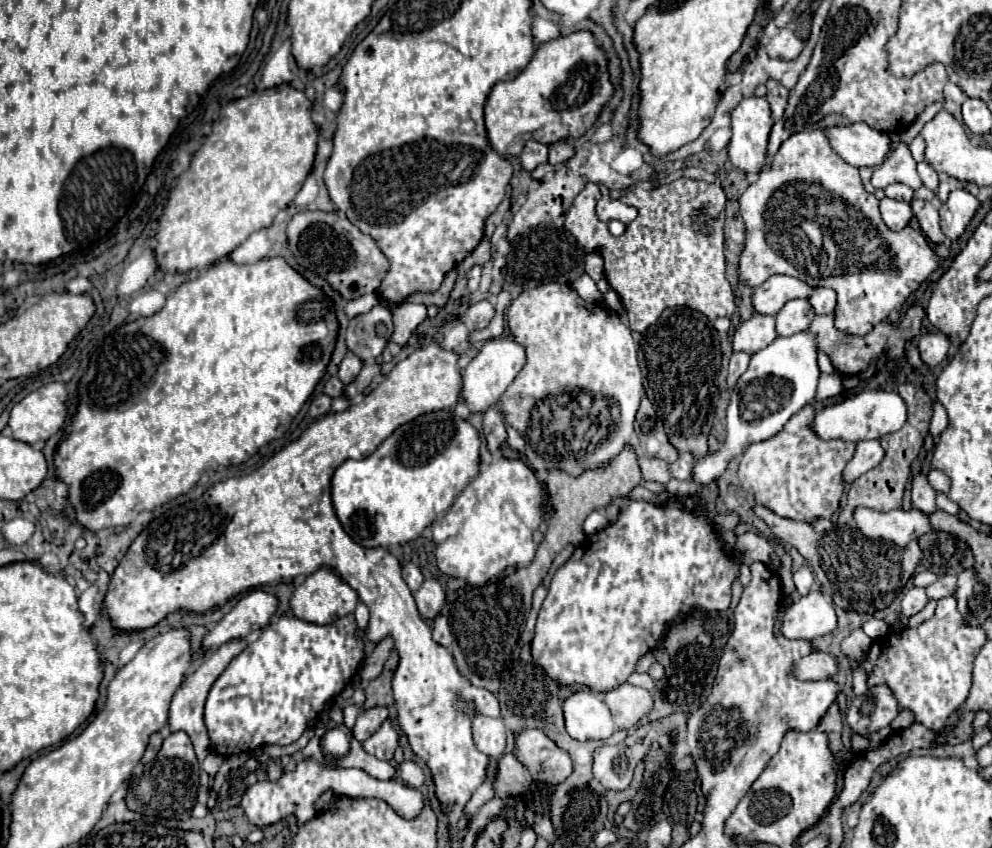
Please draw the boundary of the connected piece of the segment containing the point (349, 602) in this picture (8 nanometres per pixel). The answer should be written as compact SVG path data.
M322 567L318 571L314 571L312 575L308 575L300 585L296 585L294 597L290 601L292 613L298 619L318 623L318 625L332 623L332 621L352 613L356 609L356 605L358 605L358 593L332 567Z

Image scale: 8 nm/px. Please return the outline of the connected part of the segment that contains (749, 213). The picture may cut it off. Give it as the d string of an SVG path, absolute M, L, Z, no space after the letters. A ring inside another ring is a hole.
M824 129L800 131L790 135L772 159L772 169L762 171L758 179L740 197L742 219L746 223L746 247L740 255L740 281L748 287L762 285L770 275L782 273L806 281L810 287L832 287L838 293L836 305L836 327L852 333L866 335L880 321L888 319L890 313L902 305L912 291L938 267L938 255L932 251L928 239L906 227L902 231L890 231L880 217L878 199L864 191L858 167L850 167L844 159L838 159L830 151L830 139ZM818 225L822 239L814 239L802 229Z

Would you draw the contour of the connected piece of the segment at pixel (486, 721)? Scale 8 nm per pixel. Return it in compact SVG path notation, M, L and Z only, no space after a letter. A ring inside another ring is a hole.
M470 715L472 719L472 735L478 751L488 757L500 757L506 749L506 729L502 719L486 717L486 715Z

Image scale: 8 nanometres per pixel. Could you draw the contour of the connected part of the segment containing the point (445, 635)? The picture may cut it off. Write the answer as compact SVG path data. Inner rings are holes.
M438 615L438 617L434 619L434 631L432 631L432 635L434 635L434 641L436 641L438 645L442 645L442 647L450 647L452 641L454 641L447 618L445 615Z

